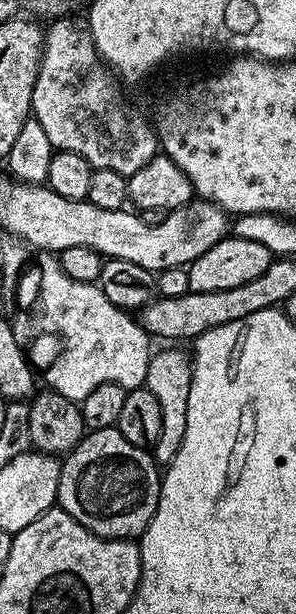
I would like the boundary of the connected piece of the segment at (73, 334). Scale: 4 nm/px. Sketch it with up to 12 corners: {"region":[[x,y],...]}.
{"region":[[59,259],[39,303],[63,339],[47,387],[83,402],[114,382],[141,387],[154,348],[103,294],[64,308]]}

